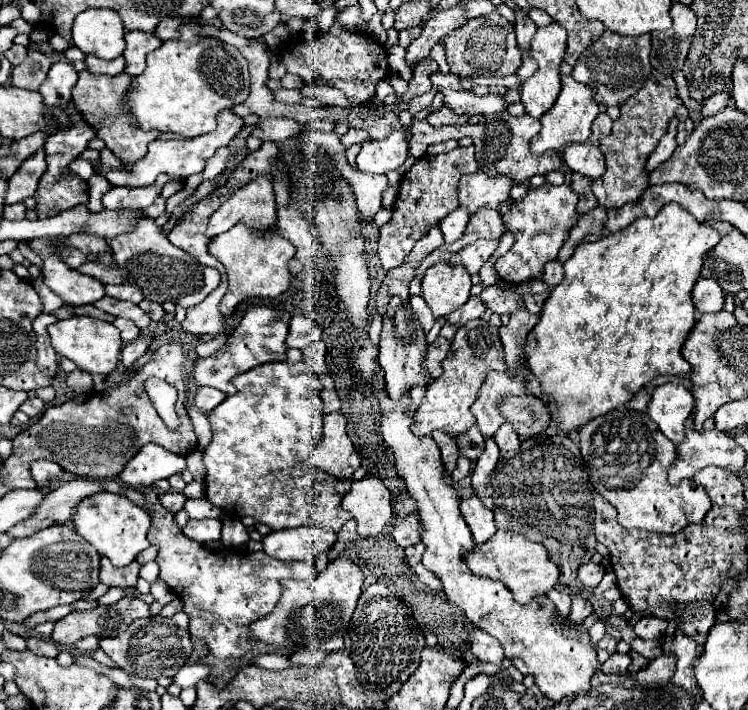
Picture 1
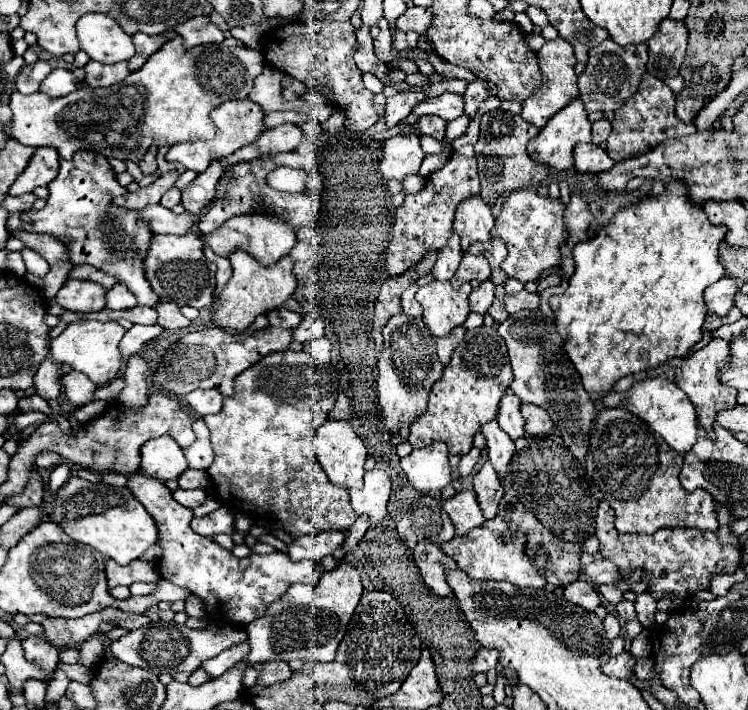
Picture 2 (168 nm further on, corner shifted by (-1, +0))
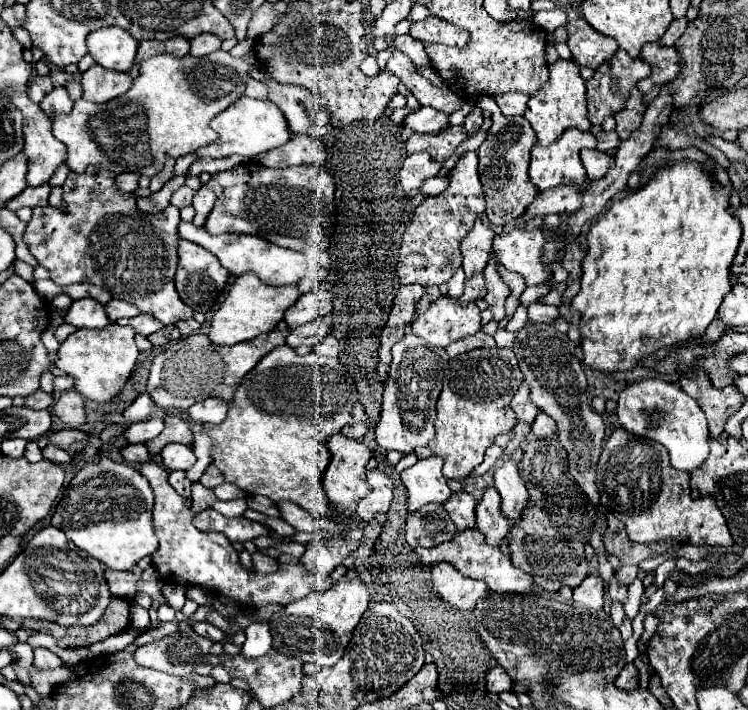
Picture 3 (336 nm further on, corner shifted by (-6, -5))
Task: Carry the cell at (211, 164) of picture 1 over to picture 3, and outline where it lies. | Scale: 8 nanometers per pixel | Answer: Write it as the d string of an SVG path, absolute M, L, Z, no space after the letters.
M201 186L201 188L195 192L195 196L193 196L193 208L195 208L193 224L195 224L195 226L203 226L203 224L205 224L211 208L215 206L215 200L217 200L215 192L213 192L211 188L207 188L207 186Z

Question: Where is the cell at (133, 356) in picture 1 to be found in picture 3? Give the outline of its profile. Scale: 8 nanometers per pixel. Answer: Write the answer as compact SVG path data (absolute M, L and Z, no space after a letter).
M137 394L137 398L123 410L123 418L127 422L141 422L145 418L149 418L153 408L153 400L149 394Z

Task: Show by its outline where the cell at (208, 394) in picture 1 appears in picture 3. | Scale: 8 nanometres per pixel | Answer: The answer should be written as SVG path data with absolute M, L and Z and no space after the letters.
M205 398L203 402L193 404L187 412L189 418L203 424L219 424L225 420L229 404L223 398Z

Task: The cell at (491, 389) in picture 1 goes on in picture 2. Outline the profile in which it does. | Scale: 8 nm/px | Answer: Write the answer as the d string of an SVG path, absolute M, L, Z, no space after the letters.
M490 421L482 425L482 433L488 443L488 459L494 465L498 479L502 481L508 473L508 463L514 455L514 441L498 427L496 421Z

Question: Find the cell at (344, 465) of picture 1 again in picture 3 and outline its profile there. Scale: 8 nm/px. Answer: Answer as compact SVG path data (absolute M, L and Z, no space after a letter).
M341 432L333 434L327 440L327 448L331 452L331 462L327 466L327 472L323 476L323 490L327 492L327 498L333 506L333 512L337 516L341 516L343 520L351 518L355 514L355 508L359 504L359 500L369 492L369 484L365 480L365 466L369 462L369 458L373 456L371 450L359 442L359 440L351 440L347 436L343 436Z

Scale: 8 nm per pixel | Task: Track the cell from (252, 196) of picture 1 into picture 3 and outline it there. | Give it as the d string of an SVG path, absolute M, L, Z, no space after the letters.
M182 221L179 224L179 238L189 240L207 248L211 254L215 254L219 258L219 262L233 274L239 276L243 272L255 272L261 282L265 284L273 284L273 286L283 286L283 284L297 284L299 278L303 278L307 274L305 268L305 256L301 252L289 250L289 248L281 248L275 246L259 236L251 236L251 234L221 234L221 236L211 236L203 226L195 226L193 222Z

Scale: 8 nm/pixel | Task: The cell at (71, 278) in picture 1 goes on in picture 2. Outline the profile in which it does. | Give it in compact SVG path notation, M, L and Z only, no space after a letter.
M68 279L66 285L58 291L56 303L74 313L92 313L106 307L106 289L92 281Z

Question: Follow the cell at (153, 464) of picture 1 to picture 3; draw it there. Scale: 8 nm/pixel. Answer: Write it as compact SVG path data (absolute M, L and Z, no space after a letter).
M167 444L161 450L161 466L167 472L173 472L173 470L187 472L193 464L195 464L195 454L193 454L191 446L185 446L185 444Z

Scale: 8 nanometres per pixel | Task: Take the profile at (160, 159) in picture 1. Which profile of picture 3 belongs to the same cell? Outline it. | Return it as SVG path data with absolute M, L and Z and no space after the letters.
M247 96L239 98L239 102L231 104L227 110L217 114L211 120L211 128L219 134L219 138L211 146L197 150L195 152L197 158L225 158L225 156L233 156L233 154L239 154L245 158L255 158L257 154L269 152L277 146L283 146L291 136L285 116L273 102L253 100Z

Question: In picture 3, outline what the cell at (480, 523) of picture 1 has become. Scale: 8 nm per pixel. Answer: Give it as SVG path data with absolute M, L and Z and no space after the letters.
M455 492L445 504L443 508L447 510L447 514L451 516L451 520L455 522L457 530L467 530L475 526L475 498L467 492Z

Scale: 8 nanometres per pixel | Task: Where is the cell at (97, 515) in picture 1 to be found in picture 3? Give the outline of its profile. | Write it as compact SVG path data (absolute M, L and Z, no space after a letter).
M101 458L99 462L83 466L69 488L63 490L51 524L63 530L77 548L95 556L107 568L131 570L141 558L157 550L151 510L153 494L147 480L129 464Z

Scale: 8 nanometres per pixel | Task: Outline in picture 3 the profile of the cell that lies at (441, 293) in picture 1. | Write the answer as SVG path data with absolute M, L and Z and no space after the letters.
M441 296L415 318L411 328L433 346L445 348L481 328L479 308L475 302L471 302L471 306L461 306L457 298Z

